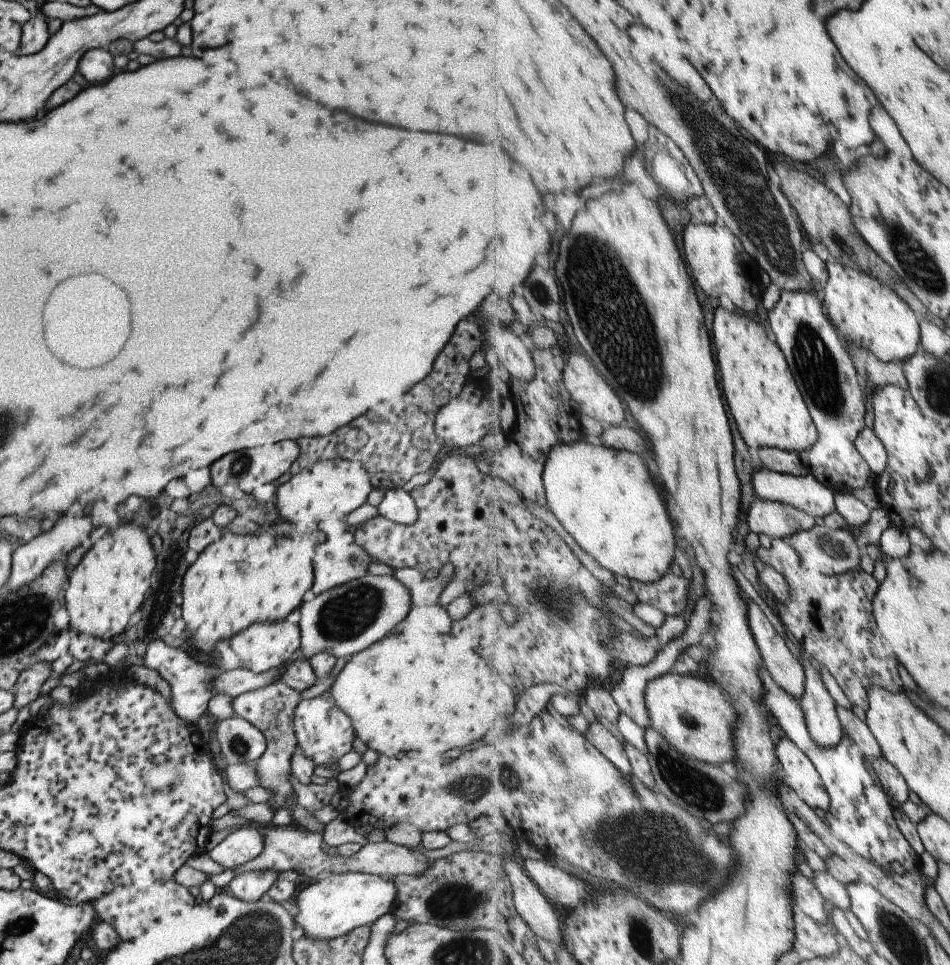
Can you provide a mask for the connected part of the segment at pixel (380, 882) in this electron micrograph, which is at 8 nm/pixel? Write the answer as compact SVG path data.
M346 872L346 873L327 873L327 877L319 878L313 884L309 884L293 899L297 903L299 913L293 915L296 926L303 929L303 935L308 939L329 940L341 935L346 935L351 929L358 926L370 924L379 918L379 915L391 913L396 899L396 888L390 878L383 878L377 875Z

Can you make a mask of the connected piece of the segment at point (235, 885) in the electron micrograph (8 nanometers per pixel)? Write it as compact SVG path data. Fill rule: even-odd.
M265 869L260 871L243 871L233 875L225 890L231 896L244 901L257 900L277 879L279 872Z

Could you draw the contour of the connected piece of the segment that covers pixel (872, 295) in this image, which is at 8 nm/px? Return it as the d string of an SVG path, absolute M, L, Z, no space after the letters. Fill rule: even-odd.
M829 260L826 263L828 280L821 293L824 294L824 304L827 316L838 330L841 340L863 347L876 354L881 360L890 363L895 360L907 360L912 357L922 344L922 332L920 329L921 318L914 308L907 304L891 287L883 284L879 279L864 273L862 270L845 265L839 260Z

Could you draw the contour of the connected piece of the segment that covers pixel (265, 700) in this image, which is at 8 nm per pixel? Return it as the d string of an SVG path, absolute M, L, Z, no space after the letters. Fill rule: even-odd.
M275 681L262 688L232 698L232 709L235 716L241 717L251 726L258 728L266 740L267 748L254 762L253 766L259 779L258 786L268 788L273 792L273 798L267 802L273 807L274 812L279 808L279 804L285 802L285 796L289 796L292 791L292 786L288 781L289 757L297 745L292 720L294 719L295 707L300 700L299 693L296 690Z

